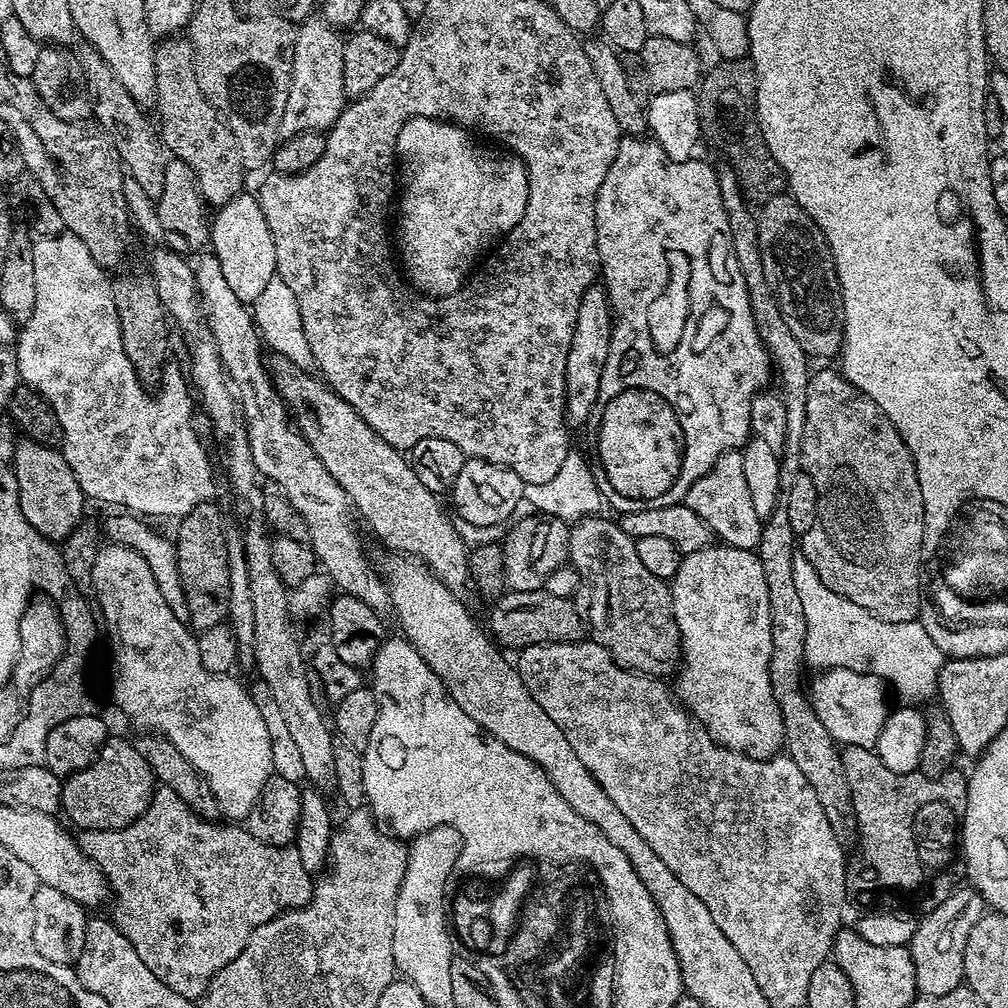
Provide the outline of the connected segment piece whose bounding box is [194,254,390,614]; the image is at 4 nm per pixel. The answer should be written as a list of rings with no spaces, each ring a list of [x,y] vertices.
[[[214,254],[204,255],[197,255],[194,260],[200,304],[204,307],[204,318],[208,321],[214,346],[222,358],[224,372],[232,385],[236,405],[240,407],[250,442],[250,454],[254,454],[254,466],[258,466],[261,477],[274,482],[274,486],[290,498],[290,506],[302,514],[302,522],[306,522],[308,531],[307,543],[312,545],[319,567],[327,573],[331,583],[337,589],[340,587],[339,591],[345,596],[362,598],[362,602],[366,602],[366,606],[376,613],[387,613],[390,608],[388,586],[381,573],[368,565],[368,556],[356,533],[357,521],[347,494],[338,482],[334,482],[326,466],[322,466],[318,454],[314,454],[304,435],[296,428],[288,405],[272,383],[265,353],[260,353],[262,341],[249,305],[241,302],[234,295],[234,290],[230,290],[218,258]]]

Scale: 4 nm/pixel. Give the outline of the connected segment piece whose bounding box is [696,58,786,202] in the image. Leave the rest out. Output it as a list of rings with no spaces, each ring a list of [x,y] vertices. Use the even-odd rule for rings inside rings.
[[[748,58],[721,59],[717,63],[703,73],[696,92],[703,143],[717,148],[728,159],[727,167],[740,180],[745,200],[763,202],[781,195],[786,188],[784,173],[778,162],[774,162],[756,117],[756,68]]]

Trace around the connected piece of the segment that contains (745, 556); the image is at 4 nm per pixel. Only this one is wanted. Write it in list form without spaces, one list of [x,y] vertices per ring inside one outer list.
[[[709,546],[697,552],[687,553],[681,559],[676,575],[670,581],[672,590],[672,609],[676,625],[680,631],[680,659],[678,671],[675,673],[676,688],[674,684],[674,696],[683,707],[688,709],[689,714],[699,724],[707,728],[708,733],[713,736],[724,748],[735,752],[746,754],[750,758],[759,760],[770,760],[784,748],[784,723],[782,714],[778,710],[778,702],[774,698],[774,690],[770,682],[770,658],[772,657],[772,643],[770,642],[770,594],[766,594],[766,574],[762,574],[762,562],[755,551],[746,548],[730,548],[727,546]]]

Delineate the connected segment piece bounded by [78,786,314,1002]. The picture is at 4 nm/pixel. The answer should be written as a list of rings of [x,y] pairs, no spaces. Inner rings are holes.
[[[163,786],[157,787],[153,791],[150,806],[132,824],[105,832],[83,830],[79,833],[78,843],[81,850],[96,863],[96,871],[107,878],[114,900],[116,896],[116,909],[110,913],[112,923],[130,942],[130,946],[134,946],[138,958],[142,958],[142,962],[146,962],[146,970],[150,970],[150,974],[154,974],[154,978],[158,978],[158,982],[170,986],[170,990],[174,990],[174,994],[182,994],[182,998],[193,1002],[199,1001],[204,991],[207,990],[208,983],[212,981],[217,972],[225,968],[234,958],[238,958],[238,954],[242,954],[242,950],[250,942],[250,934],[258,926],[270,922],[275,916],[289,912],[292,908],[303,908],[312,901],[314,876],[313,873],[306,870],[306,866],[302,866],[302,862],[298,858],[298,850],[294,846],[287,848],[270,846],[258,842],[258,838],[254,838],[248,833],[247,827],[237,826],[232,822],[201,820],[198,814],[194,814],[194,810],[190,810],[190,806],[186,806],[186,802],[182,802],[182,798],[178,798],[178,794],[174,794],[174,790]]]

